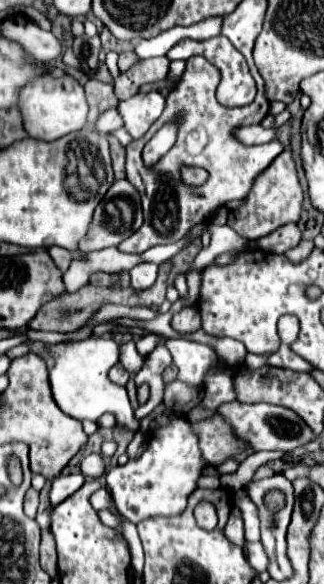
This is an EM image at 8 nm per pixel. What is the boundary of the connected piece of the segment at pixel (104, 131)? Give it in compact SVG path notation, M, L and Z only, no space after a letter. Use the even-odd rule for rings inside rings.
M110 109L106 111L98 121L96 121L96 131L100 135L108 135L108 133L114 133L114 129L122 127L122 117L118 115L116 109Z

